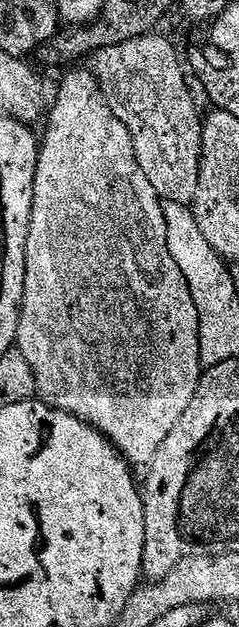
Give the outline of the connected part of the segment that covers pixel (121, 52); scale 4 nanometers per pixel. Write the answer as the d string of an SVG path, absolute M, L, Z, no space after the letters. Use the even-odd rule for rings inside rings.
M158 35L141 36L120 46L101 48L92 57L94 63L92 71L108 106L112 106L112 114L116 114L116 118L120 118L124 126L128 126L136 150L136 158L140 162L140 170L144 170L144 178L152 182L152 190L156 190L158 199L190 206L193 205L200 186L203 121L200 116L198 120L198 108L194 105L194 96L186 85L187 69L184 64L182 69L173 42Z

